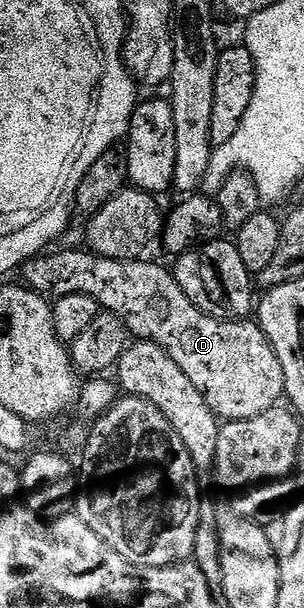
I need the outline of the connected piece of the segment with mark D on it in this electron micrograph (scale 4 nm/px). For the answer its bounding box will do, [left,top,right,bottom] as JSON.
[22,248,285,422]

